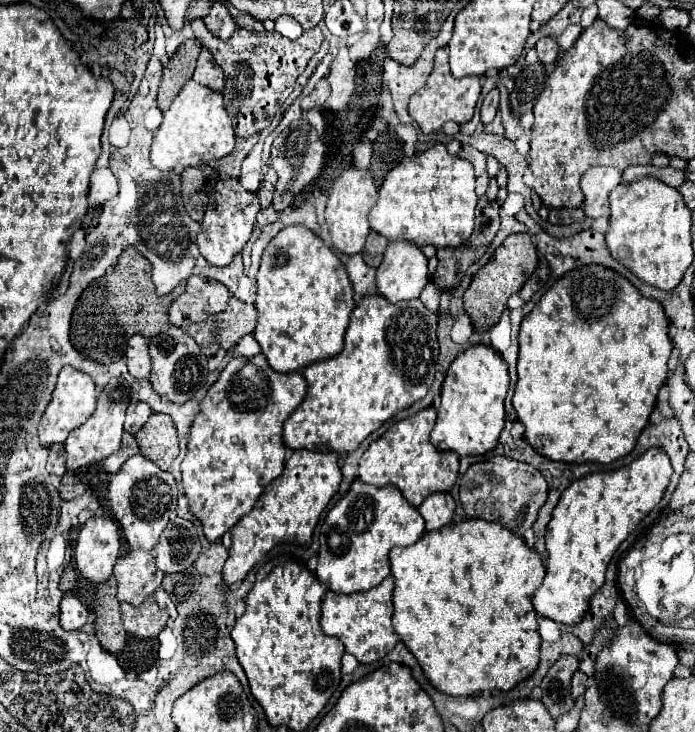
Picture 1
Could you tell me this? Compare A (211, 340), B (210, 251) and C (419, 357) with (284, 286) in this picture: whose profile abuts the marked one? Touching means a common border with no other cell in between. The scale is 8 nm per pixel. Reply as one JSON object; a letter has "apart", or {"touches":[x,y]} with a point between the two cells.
{"A":{"touches":[257,318]},"B":"apart","C":{"touches":[343,343]}}

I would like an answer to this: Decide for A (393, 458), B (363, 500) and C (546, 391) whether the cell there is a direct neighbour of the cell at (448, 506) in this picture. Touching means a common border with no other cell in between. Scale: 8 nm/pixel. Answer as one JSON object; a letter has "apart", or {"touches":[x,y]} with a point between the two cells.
{"A":{"touches":[432,494]},"B":{"touches":[422,518]},"C":"apart"}

